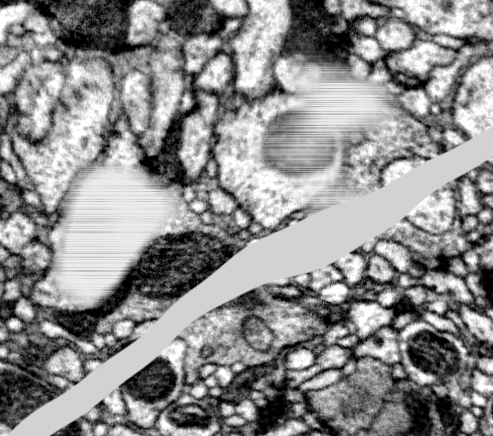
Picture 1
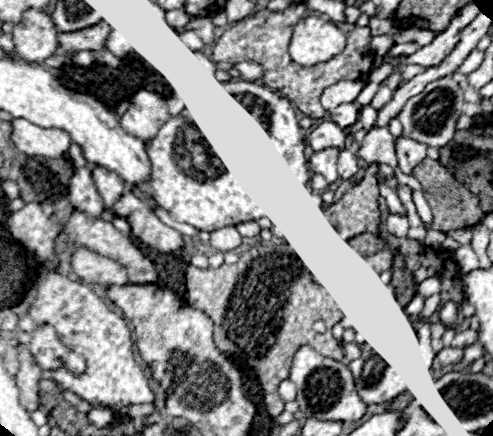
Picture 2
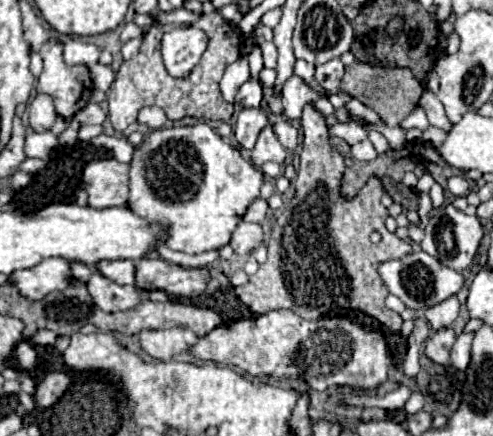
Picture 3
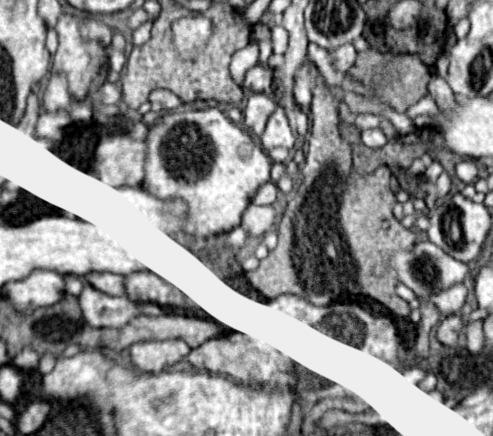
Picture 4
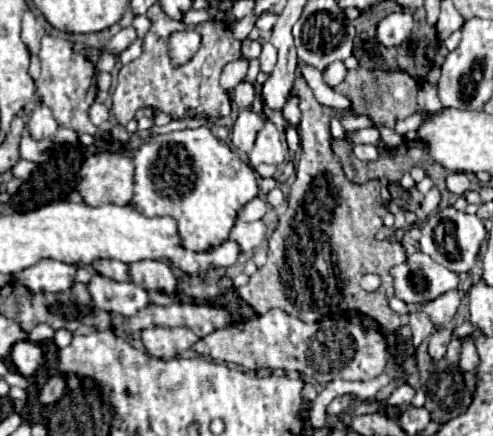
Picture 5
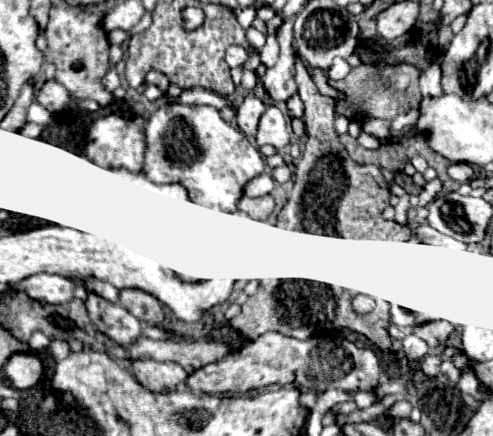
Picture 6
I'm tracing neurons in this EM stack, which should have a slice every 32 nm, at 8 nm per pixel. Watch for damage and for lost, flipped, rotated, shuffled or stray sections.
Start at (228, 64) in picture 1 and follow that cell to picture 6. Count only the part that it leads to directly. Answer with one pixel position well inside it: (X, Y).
(104, 289)

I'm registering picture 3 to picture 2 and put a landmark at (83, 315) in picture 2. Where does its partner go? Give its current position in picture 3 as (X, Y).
(185, 389)

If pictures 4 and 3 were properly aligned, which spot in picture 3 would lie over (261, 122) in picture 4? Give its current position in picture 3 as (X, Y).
(250, 138)

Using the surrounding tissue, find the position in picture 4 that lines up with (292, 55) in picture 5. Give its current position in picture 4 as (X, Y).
(303, 38)

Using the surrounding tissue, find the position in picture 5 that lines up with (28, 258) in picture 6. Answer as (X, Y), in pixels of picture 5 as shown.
(32, 243)

